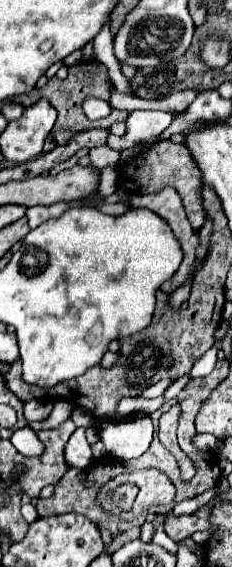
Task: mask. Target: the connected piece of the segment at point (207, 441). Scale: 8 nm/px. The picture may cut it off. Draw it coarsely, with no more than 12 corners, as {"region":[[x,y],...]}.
{"region":[[196,434],[193,444],[203,452],[215,448],[216,437]]}

